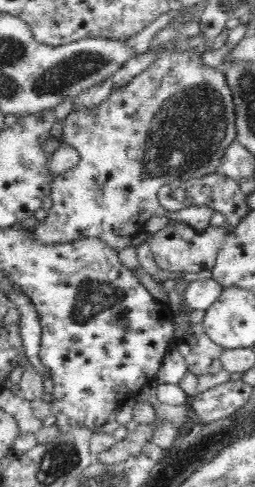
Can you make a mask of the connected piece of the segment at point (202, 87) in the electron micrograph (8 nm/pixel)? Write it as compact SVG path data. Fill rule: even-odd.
M165 43L160 45L160 49L164 49L162 53L157 55L154 63L140 75L136 75L128 85L115 87L112 93L100 105L87 107L83 110L73 108L73 110L64 117L61 121L63 144L68 144L79 153L80 161L76 167L56 175L53 179L51 187L52 206L47 210L47 215L43 221L38 220L38 224L29 229L29 235L34 241L42 245L58 245L58 243L72 243L78 239L96 238L106 242L110 247L113 247L117 252L124 247L130 245L132 238L136 237L144 231L144 223L150 217L167 217L170 220L184 222L198 230L206 229L209 226L210 218L214 215L214 210L207 208L191 208L180 211L168 211L162 204L159 203L157 193L159 189L174 180L186 180L201 178L213 173L220 172L222 156L226 149L237 140L237 128L235 124L235 105L233 104L233 93L231 92L228 81L224 73L214 67L204 65L202 55L199 55L196 50L190 49L174 49L168 47Z

